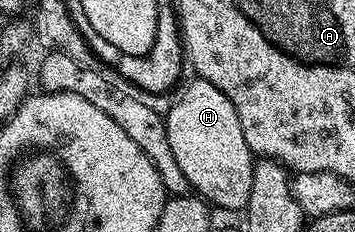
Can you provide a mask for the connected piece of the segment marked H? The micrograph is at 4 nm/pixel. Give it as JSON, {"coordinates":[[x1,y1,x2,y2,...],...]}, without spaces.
{"coordinates":[[198,77,192,80,178,92,179,100,165,111,173,157,181,165,181,173,185,173,187,186,194,194,206,199,212,208,242,212,249,201,256,160,245,141,245,133,241,133,237,109,209,81]]}

